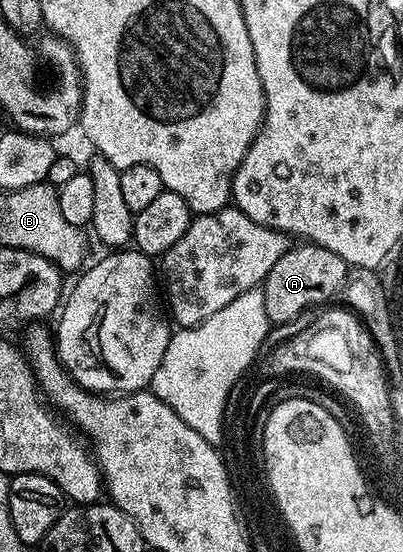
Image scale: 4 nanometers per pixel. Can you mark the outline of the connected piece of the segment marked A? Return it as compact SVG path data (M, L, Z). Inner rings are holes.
M296 244L289 248L284 255L270 268L270 272L265 276L262 283L264 299L266 300L266 316L269 323L279 324L284 322L294 322L300 314L311 311L311 306L315 308L323 307L332 297L339 295L344 289L344 284L348 280L350 267L342 260L342 256L334 256L330 248L325 246L313 246L311 244Z

